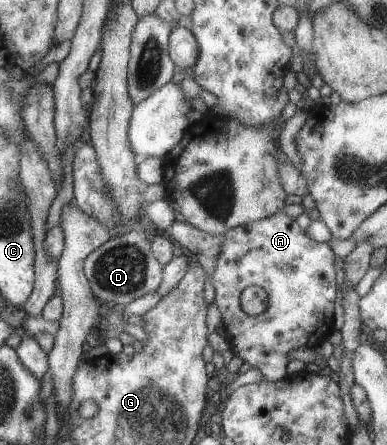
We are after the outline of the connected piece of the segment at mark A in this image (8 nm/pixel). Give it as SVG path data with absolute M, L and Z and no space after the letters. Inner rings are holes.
M286 211L277 212L266 219L252 222L243 226L238 226L228 230L224 234L224 243L222 249L220 250L220 257L217 259L215 270L212 274L212 284L216 292L215 303L218 306L222 314L222 325L227 331L227 338L231 341L231 346L236 352L236 355L241 357L245 362L249 362L251 366L259 368L260 372L265 376L265 379L268 381L278 381L287 375L287 353L290 350L295 350L301 348L301 346L306 347L318 347L323 341L327 339L329 334L335 329L333 310L335 310L335 298L337 298L337 276L335 275L335 254L333 250L329 247L327 243L318 243L314 240L311 240L306 234L305 231L301 229L301 226L295 221L295 218L292 214L287 213ZM249 287L261 287L266 291L269 296L269 306L268 310L261 313L260 315L248 315L240 305L240 296L241 293Z

